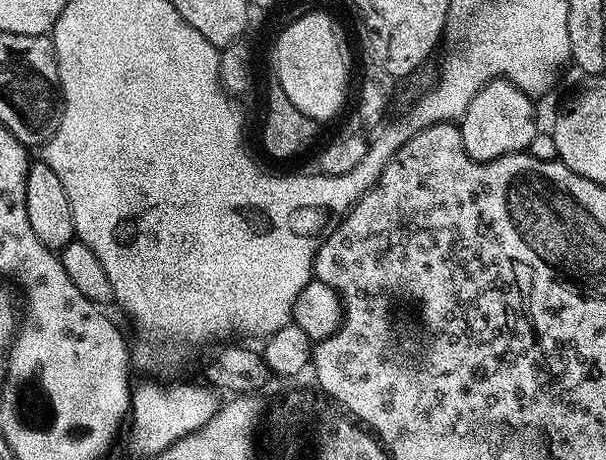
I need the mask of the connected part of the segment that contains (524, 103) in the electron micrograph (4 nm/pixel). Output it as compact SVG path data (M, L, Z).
M503 79L486 83L474 99L470 99L470 107L466 107L464 116L458 122L462 147L466 147L468 156L476 161L489 161L507 153L525 152L530 139L534 139L538 131L532 105L533 98L527 97L514 83Z

